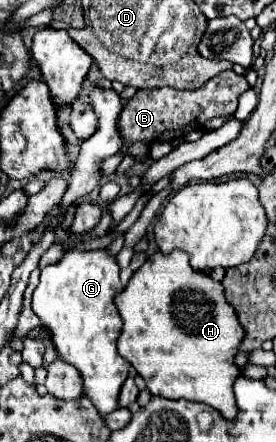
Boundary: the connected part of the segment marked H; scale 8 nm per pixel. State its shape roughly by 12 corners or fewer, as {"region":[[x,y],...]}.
{"region":[[155,252],[115,296],[153,396],[237,416],[223,284]]}

